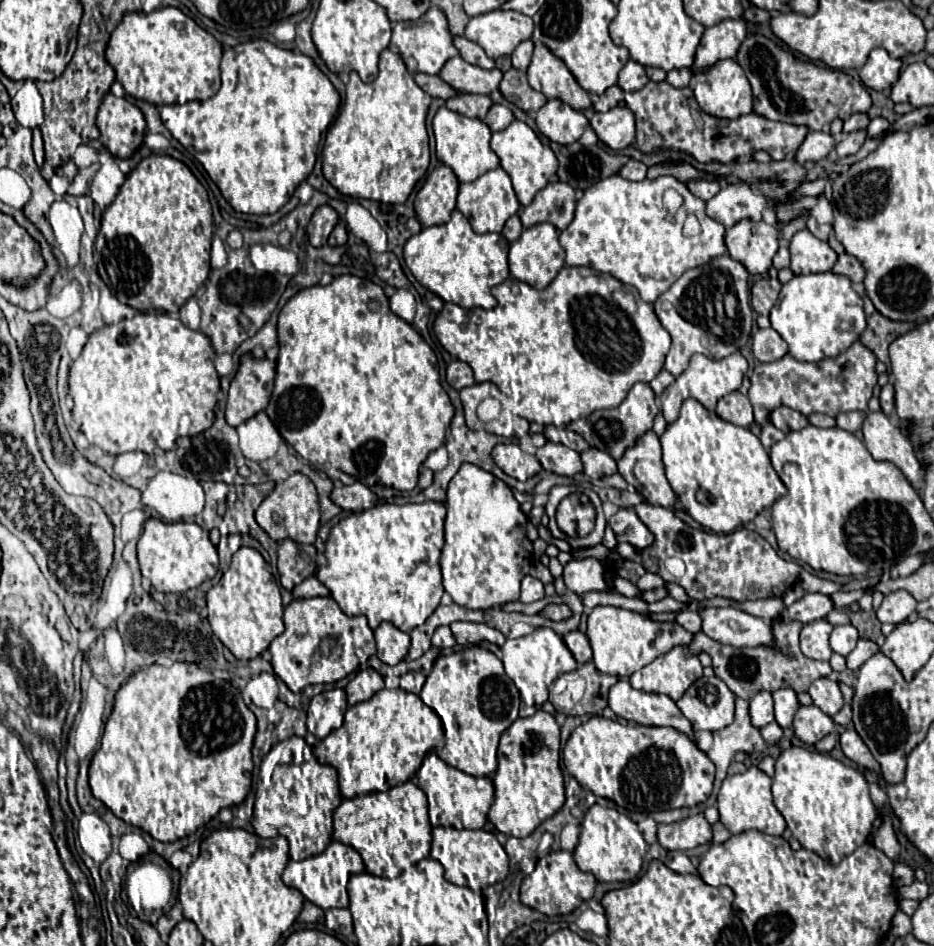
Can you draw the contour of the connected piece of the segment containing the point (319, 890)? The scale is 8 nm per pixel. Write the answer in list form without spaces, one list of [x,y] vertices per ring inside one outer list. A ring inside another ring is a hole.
[[[333,840],[323,854],[313,856],[313,858],[305,858],[301,862],[289,862],[285,872],[283,872],[283,882],[287,886],[295,886],[297,890],[301,890],[301,894],[317,904],[319,908],[327,910],[327,908],[347,908],[349,906],[349,897],[346,891],[349,876],[351,874],[361,874],[365,872],[365,864],[363,858],[359,856],[359,852],[347,844],[341,844],[337,840]]]

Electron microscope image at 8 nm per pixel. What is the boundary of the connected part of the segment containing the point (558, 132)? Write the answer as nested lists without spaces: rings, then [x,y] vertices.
[[[549,100],[537,112],[537,128],[549,140],[559,144],[577,142],[587,126],[587,116],[579,110],[573,110],[561,100]]]

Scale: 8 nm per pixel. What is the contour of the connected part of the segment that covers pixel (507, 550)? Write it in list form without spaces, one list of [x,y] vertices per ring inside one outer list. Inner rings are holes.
[[[463,464],[449,482],[445,508],[447,508],[447,518],[445,518],[445,546],[441,554],[441,572],[443,572],[443,588],[453,598],[453,602],[471,610],[489,610],[493,606],[503,606],[507,602],[519,600],[519,584],[531,568],[533,544],[527,538],[525,530],[527,516],[525,512],[521,512],[521,506],[515,500],[513,490],[491,472],[475,464]]]

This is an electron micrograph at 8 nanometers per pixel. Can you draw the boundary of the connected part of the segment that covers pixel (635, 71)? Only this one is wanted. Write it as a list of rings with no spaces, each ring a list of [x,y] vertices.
[[[629,60],[623,66],[623,70],[619,72],[617,86],[625,92],[635,92],[635,90],[641,90],[647,82],[649,82],[649,78],[645,74],[645,68],[641,64],[637,64],[635,60]]]

